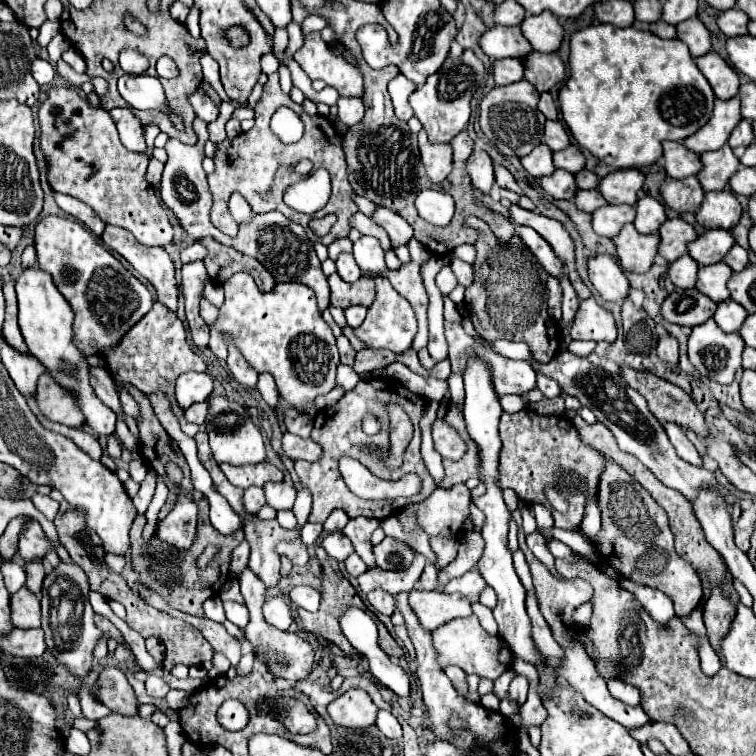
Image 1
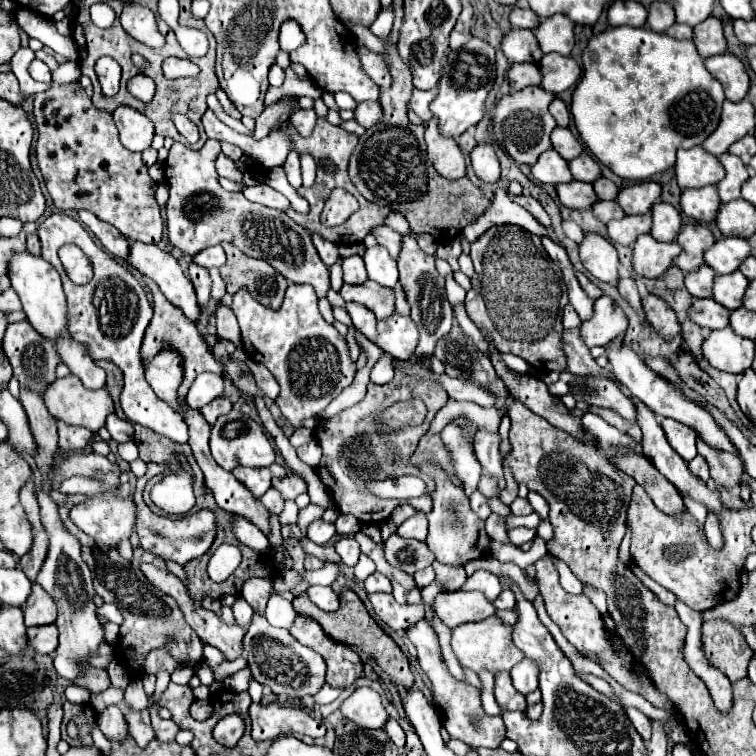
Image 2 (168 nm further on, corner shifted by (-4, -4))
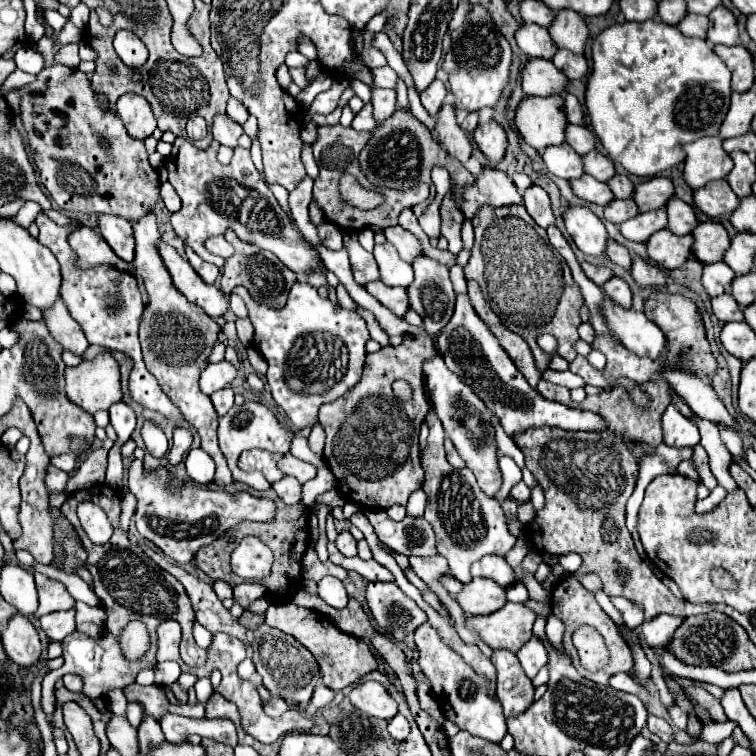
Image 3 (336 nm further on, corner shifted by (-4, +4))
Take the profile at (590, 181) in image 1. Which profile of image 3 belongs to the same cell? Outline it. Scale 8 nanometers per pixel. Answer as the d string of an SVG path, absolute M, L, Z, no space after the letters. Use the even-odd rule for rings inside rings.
M616 174L616 176L612 176L606 184L610 186L610 190L614 192L616 198L630 198L632 192L634 192L634 184L628 180L628 176Z

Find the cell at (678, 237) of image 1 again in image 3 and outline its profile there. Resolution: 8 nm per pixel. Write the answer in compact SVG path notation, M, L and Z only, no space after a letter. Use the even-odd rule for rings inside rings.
M718 220L698 222L698 226L692 230L692 236L694 236L692 254L702 264L720 262L724 250L728 248L728 242L730 242L728 232L724 230L724 226Z

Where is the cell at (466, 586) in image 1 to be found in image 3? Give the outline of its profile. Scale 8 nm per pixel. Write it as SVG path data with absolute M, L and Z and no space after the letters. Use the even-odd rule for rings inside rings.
M484 556L476 564L472 564L472 576L490 578L502 588L508 588L510 584L514 584L514 572L502 556Z

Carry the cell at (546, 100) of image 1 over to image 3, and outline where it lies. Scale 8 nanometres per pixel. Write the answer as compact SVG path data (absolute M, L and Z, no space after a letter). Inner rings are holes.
M566 94L564 114L566 114L566 120L570 124L584 124L584 110L582 110L582 104L578 102L578 98L574 94Z

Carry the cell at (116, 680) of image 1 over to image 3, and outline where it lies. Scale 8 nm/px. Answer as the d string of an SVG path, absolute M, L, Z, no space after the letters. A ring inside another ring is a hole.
M144 714L142 722L138 726L138 744L140 744L140 750L146 752L152 744L160 744L162 740L164 740L164 734L160 730L160 724L152 716Z

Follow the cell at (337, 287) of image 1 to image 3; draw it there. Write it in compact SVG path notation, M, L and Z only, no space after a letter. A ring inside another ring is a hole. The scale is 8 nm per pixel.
M380 280L368 282L364 286L378 302L382 302L388 310L392 310L396 316L404 316L408 310L408 298L406 298L406 288L392 288L384 286Z

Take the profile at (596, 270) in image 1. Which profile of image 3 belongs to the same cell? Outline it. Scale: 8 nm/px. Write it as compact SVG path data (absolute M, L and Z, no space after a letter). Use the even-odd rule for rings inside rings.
M574 206L564 212L564 224L574 244L588 256L604 256L608 232L604 222L596 218L588 208Z

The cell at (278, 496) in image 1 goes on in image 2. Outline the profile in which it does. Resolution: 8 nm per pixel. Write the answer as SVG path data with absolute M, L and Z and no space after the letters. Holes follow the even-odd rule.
M288 474L284 478L274 478L272 486L276 490L280 490L286 500L294 500L298 494L304 494L306 488L308 488L306 482L304 482L304 478L300 478L298 474Z

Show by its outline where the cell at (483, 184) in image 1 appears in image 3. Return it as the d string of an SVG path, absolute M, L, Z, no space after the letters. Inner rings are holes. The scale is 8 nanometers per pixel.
M486 122L474 130L474 142L478 150L484 154L490 166L496 166L504 158L504 146L506 146L506 134L496 122Z

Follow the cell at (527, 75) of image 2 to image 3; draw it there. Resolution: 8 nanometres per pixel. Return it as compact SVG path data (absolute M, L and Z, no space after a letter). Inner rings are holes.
M532 58L522 70L522 90L528 96L546 96L554 92L564 92L568 80L550 60Z

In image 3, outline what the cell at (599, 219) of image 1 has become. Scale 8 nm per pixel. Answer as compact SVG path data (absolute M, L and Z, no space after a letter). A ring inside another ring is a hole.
M652 210L652 212L642 212L626 222L622 222L618 228L624 238L634 240L634 242L646 242L648 236L652 236L656 230L666 228L666 210Z

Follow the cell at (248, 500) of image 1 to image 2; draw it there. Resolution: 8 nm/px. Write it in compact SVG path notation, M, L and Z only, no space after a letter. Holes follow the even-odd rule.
M270 488L270 490L260 498L260 502L262 502L270 512L274 512L274 514L280 514L282 508L284 508L284 498L282 498L282 494L280 494L276 488Z

